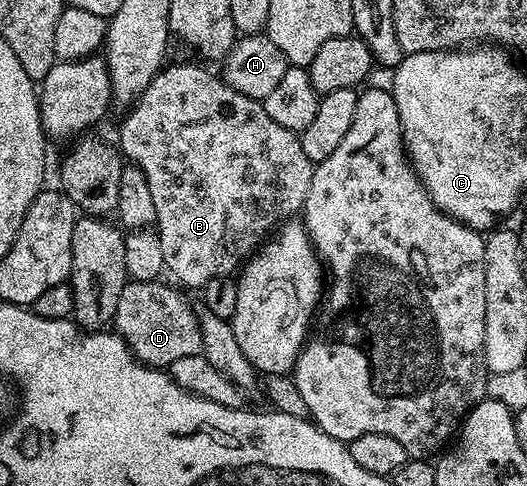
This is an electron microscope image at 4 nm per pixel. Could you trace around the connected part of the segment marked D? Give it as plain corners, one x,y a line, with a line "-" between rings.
130,280
119,296
119,305
111,322
112,328
125,340
134,357
155,369
165,369
186,355
201,355
203,335
198,310
189,306
180,288
164,285
164,280

